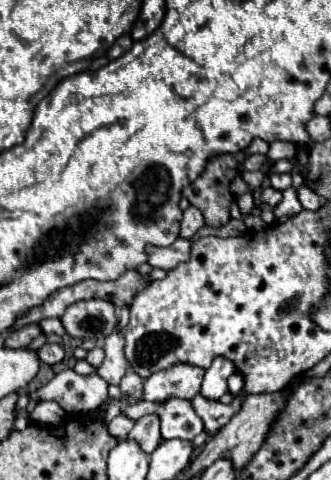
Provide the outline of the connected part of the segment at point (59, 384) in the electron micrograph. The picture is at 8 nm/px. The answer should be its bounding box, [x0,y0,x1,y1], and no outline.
[30,370,108,414]

